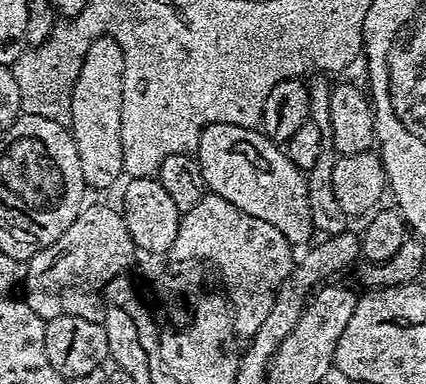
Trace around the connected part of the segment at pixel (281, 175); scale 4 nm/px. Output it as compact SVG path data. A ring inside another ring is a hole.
M211 124L200 136L197 159L201 166L201 174L207 183L207 192L213 196L225 198L225 202L233 202L237 210L249 214L253 218L261 218L261 222L269 222L269 226L277 226L281 234L292 246L306 245L307 239L315 232L315 222L311 217L309 190L305 173L287 157L280 145L263 135L258 127L246 128L239 125Z

